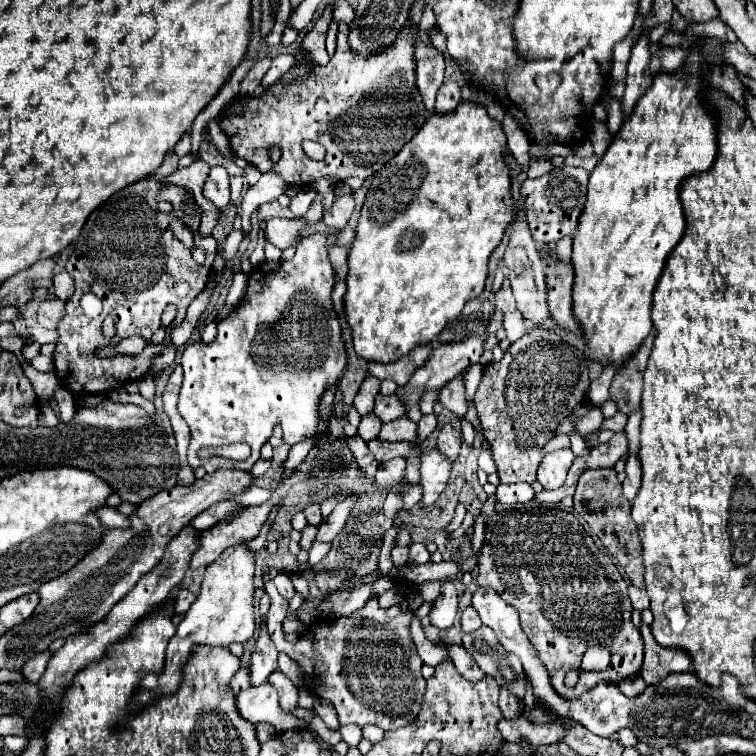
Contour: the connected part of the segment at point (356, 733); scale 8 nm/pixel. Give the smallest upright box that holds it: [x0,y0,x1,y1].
[339,726,361,746]

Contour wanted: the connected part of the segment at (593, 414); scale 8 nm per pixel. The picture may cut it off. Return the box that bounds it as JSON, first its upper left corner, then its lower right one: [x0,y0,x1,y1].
[573,407,604,436]

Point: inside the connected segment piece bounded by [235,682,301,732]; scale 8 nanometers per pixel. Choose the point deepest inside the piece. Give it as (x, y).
(260, 704)

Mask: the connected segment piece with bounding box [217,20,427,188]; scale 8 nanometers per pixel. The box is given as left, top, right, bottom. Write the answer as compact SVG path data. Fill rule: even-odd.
M407 20L405 28L401 28L401 36L397 36L397 40L391 44L391 48L381 48L381 52L373 52L373 54L369 54L369 56L363 56L363 54L351 50L351 46L349 46L349 24L341 22L341 24L339 24L339 32L337 32L337 50L335 50L335 54L333 54L333 58L329 60L327 66L317 66L317 64L295 64L295 66L291 66L291 68L289 68L273 86L269 86L259 98L253 98L253 96L249 96L249 98L247 98L247 96L237 96L237 98L217 116L217 122L219 122L221 130L223 130L223 134L227 136L231 150L233 150L239 158L243 158L243 160L249 162L251 166L259 168L261 172L269 172L269 170L271 170L271 172L279 174L279 176L285 180L285 184L289 184L289 186L295 186L295 188L311 188L311 184L317 182L319 178L335 178L335 184L341 184L341 182L345 182L345 180L351 178L351 176L361 178L361 180L373 176L375 172L379 172L379 170L417 134L417 130L423 126L425 118L427 118L427 110L425 110L425 106L421 104L421 94L417 92L417 80L415 80L415 72L413 72L413 36L409 36L409 20ZM303 140L313 140L313 142L325 144L325 148L327 148L325 160L315 162L315 160L311 160L309 156L305 156L305 152L303 152ZM273 144L281 146L281 150L283 150L281 160L279 160L277 164L273 164L271 158L269 158L269 154L267 154L267 148L273 146Z

